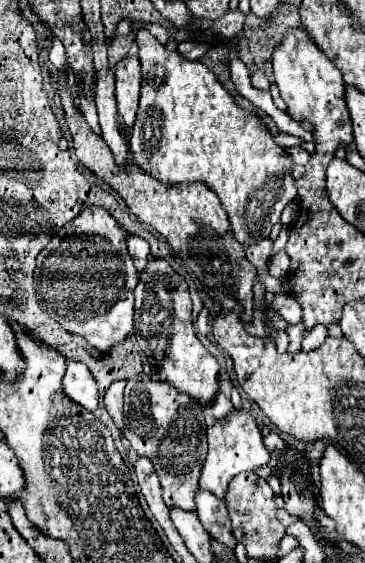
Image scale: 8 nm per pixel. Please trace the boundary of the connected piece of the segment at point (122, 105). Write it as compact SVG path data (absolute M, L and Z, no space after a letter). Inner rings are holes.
M126 57L114 67L116 75L116 103L118 113L130 131L134 125L134 117L138 111L140 97L140 61L136 57Z

